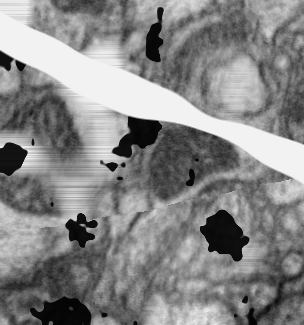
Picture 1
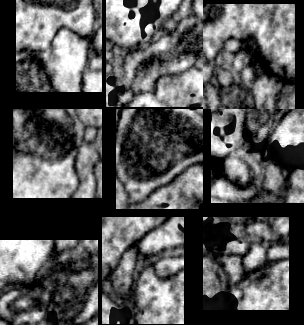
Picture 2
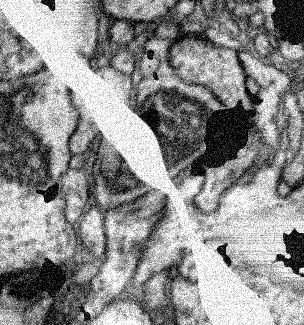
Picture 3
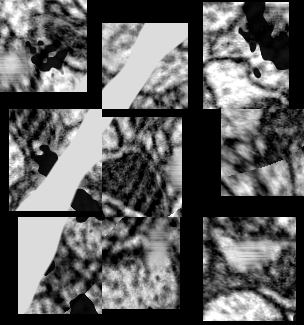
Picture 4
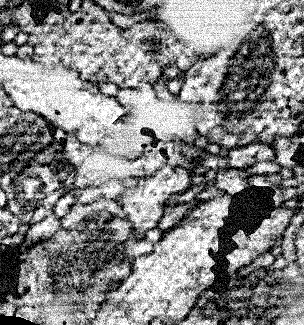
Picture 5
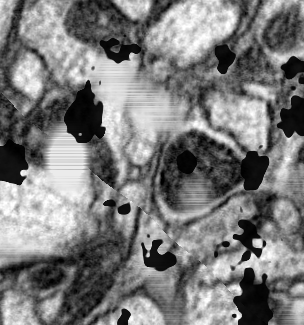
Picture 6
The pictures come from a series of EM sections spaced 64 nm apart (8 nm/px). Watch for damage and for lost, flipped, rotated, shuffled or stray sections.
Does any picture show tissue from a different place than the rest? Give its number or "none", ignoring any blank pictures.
5

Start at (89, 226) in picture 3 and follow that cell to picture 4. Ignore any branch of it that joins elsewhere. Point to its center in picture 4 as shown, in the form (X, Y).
(276, 177)

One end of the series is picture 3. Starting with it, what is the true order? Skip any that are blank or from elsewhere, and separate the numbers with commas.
3, 6, 2, 1, 4

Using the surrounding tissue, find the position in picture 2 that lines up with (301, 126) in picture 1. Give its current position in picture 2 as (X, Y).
(260, 123)

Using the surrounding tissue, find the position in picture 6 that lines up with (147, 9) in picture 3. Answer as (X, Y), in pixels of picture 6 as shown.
(187, 48)

